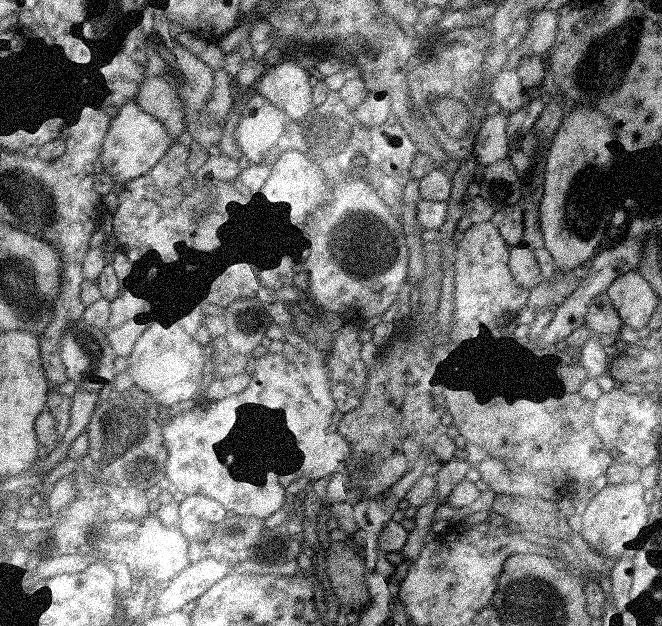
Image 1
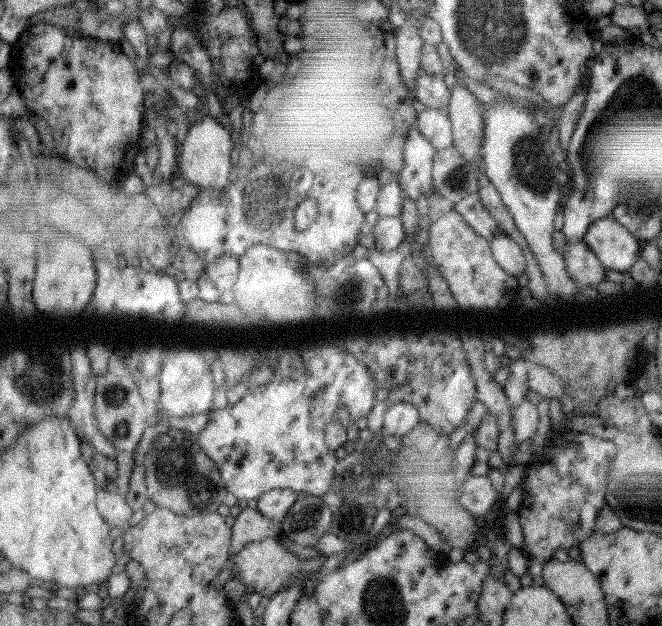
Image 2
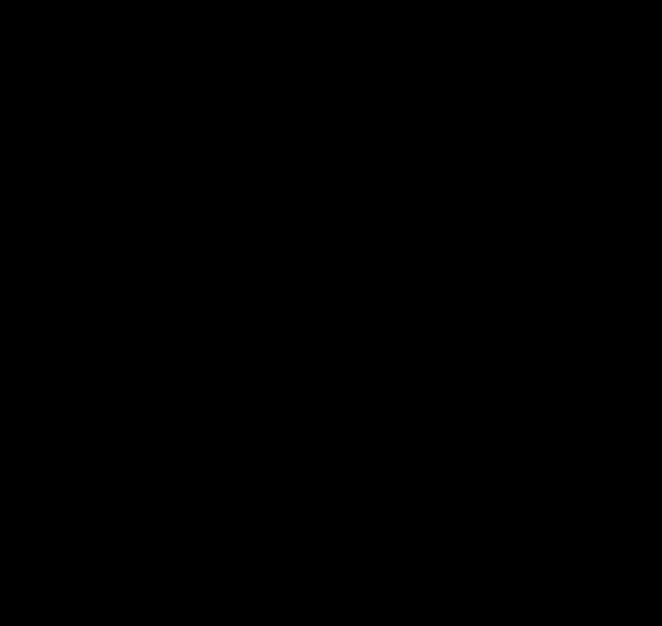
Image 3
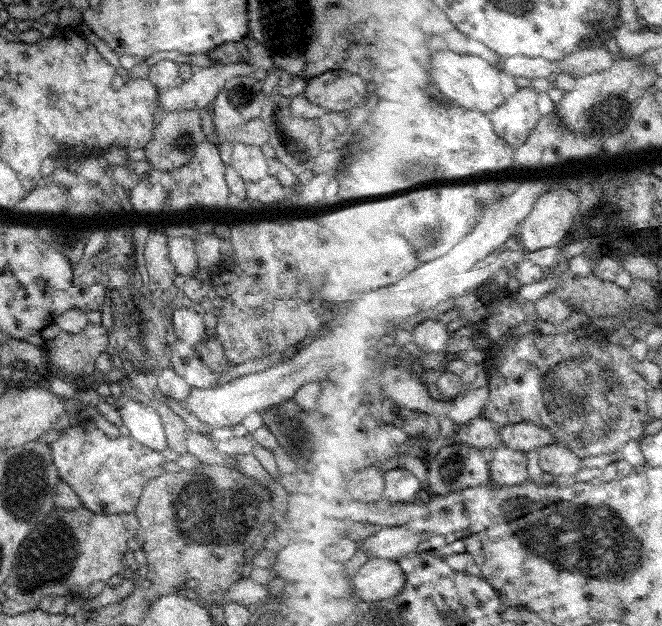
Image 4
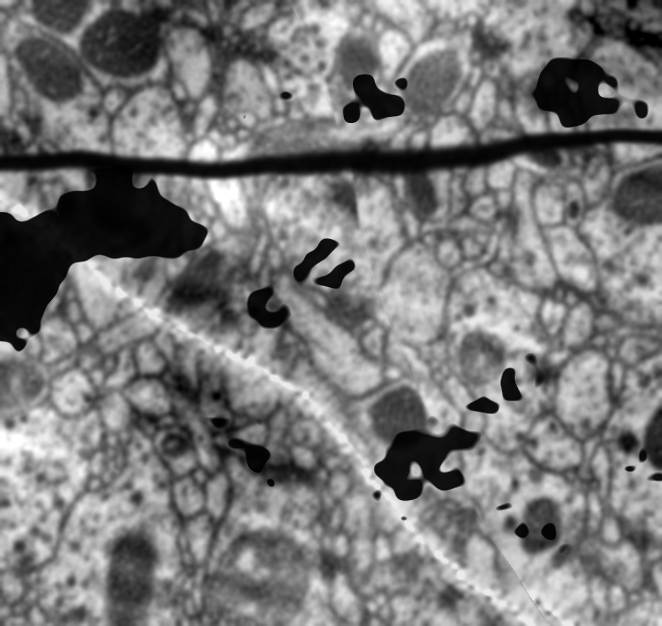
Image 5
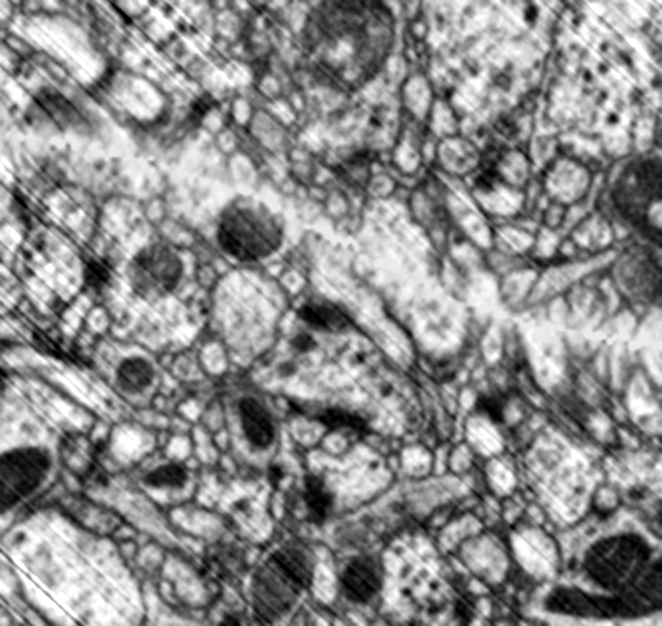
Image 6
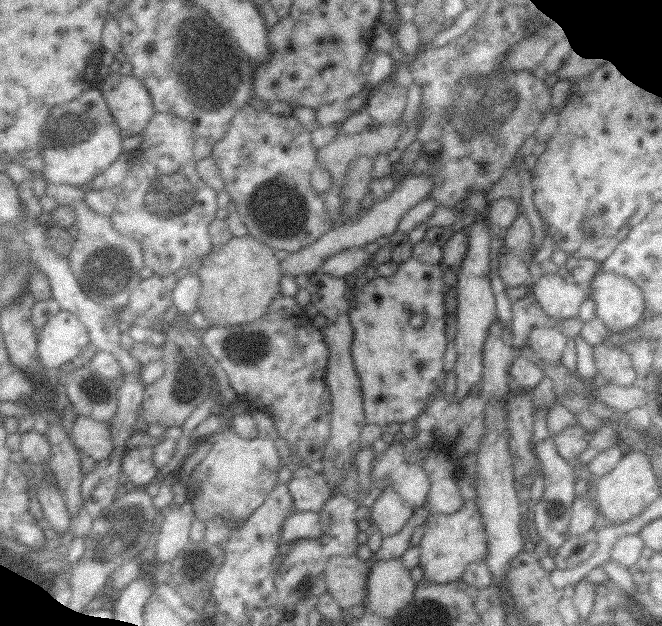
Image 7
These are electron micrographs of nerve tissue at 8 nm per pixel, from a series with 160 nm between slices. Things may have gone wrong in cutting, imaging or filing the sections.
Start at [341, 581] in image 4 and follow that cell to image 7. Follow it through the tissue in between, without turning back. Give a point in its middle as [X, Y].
[614, 365]

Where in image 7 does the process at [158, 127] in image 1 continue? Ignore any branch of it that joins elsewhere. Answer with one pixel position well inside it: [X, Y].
[81, 139]

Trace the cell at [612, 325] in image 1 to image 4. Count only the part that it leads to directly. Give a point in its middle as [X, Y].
[390, 543]

